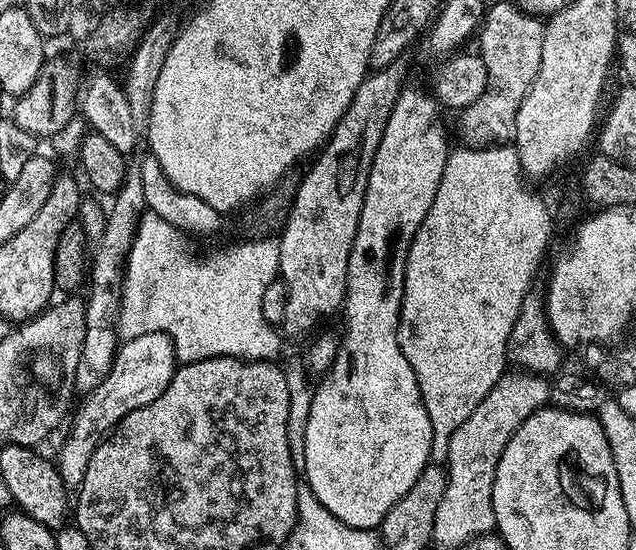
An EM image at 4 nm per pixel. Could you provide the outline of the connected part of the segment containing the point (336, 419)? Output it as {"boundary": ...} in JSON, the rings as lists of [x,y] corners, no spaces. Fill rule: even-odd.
{"boundary":[[[404,87],[393,104],[369,171],[360,222],[349,251],[347,292],[341,306],[343,325],[347,330],[339,337],[339,349],[333,363],[320,380],[324,381],[314,386],[309,419],[305,423],[301,469],[307,472],[307,485],[322,508],[354,529],[378,530],[397,499],[417,483],[421,471],[432,460],[433,427],[429,423],[429,411],[425,411],[417,375],[413,375],[413,367],[409,367],[409,359],[405,359],[399,346],[397,330],[407,252],[439,193],[449,152],[447,133],[443,130],[439,112],[439,102],[423,89]]]}

